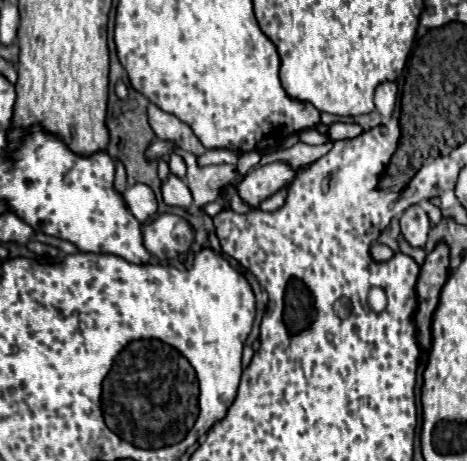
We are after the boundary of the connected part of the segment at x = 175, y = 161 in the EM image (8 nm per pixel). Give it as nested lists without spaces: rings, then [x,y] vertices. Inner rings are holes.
[[[172,153],[172,155],[170,155],[168,165],[170,165],[170,171],[172,171],[174,175],[178,175],[180,179],[184,179],[184,175],[186,175],[186,165],[184,165],[184,159],[182,159],[180,155]]]

